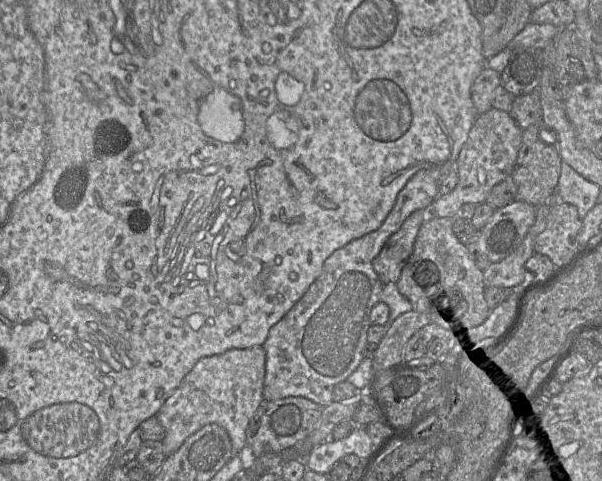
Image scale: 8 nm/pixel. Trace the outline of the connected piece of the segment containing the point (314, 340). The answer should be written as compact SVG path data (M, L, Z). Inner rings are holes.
M420 170L414 174L399 192L382 225L334 251L324 261L321 274L304 295L270 328L262 345L265 350L265 401L304 397L322 407L333 402L335 385L346 381L364 358L367 332L371 326L370 313L380 302L383 283L372 261L413 212L429 211L439 196L439 183L432 171Z

